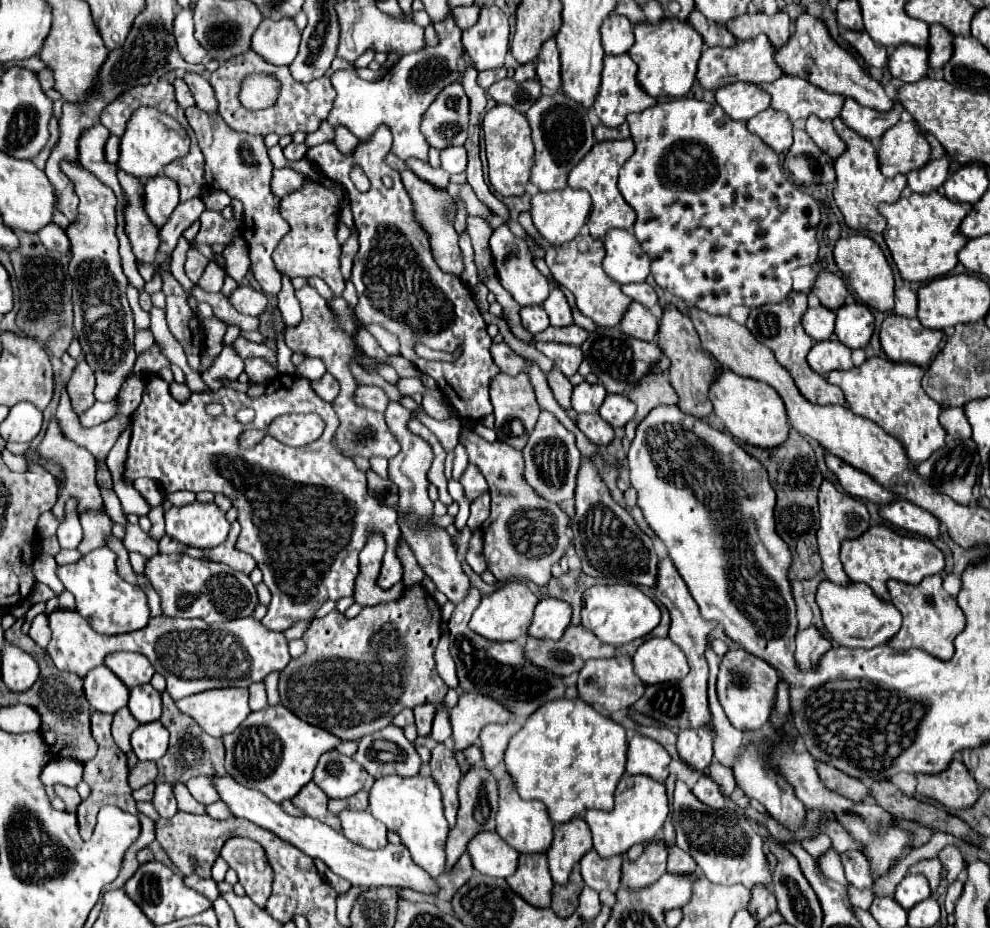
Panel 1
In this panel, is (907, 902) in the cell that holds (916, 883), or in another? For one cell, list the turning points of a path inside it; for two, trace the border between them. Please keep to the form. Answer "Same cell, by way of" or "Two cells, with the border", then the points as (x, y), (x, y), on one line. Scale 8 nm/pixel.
Same cell, by way of (913, 893)

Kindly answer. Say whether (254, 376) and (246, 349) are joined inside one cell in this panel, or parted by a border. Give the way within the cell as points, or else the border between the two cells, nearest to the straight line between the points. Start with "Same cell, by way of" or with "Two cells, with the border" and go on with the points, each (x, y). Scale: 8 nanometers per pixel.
Two cells, with the border (244, 361), (253, 358), (262, 358), (263, 360), (265, 360), (265, 362), (268, 362), (272, 367), (276, 368)

